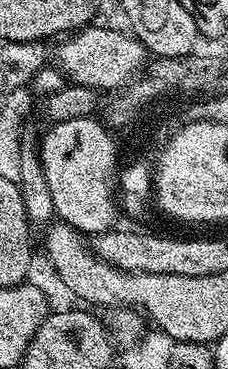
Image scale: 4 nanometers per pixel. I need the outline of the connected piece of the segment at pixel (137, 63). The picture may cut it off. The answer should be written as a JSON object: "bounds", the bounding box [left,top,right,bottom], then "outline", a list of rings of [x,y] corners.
{"bounds":[55,24,147,92],"outline":[[[90,24],[70,33],[62,41],[66,42],[55,50],[55,62],[70,83],[90,86],[91,89],[98,92],[106,92],[105,90],[117,92],[128,86],[146,69],[147,51],[145,45],[133,37],[132,33],[126,32],[124,29],[122,29],[123,31],[112,30],[109,26],[97,25]]]}

